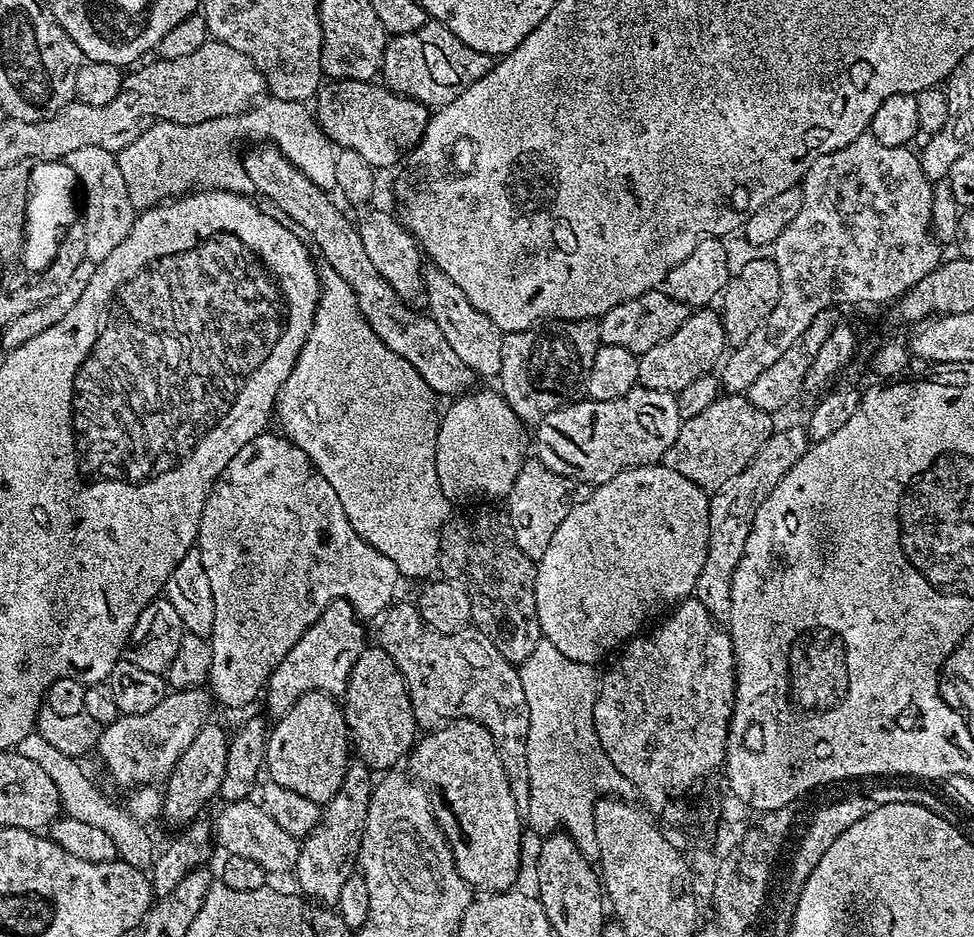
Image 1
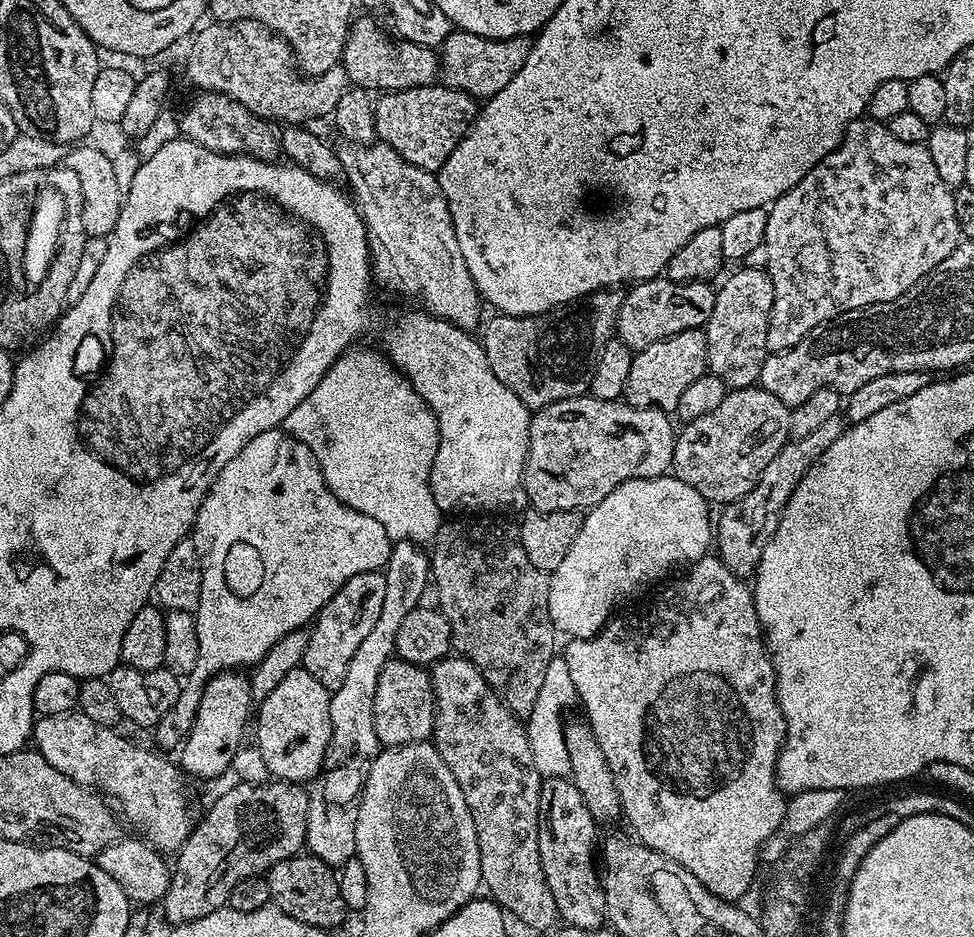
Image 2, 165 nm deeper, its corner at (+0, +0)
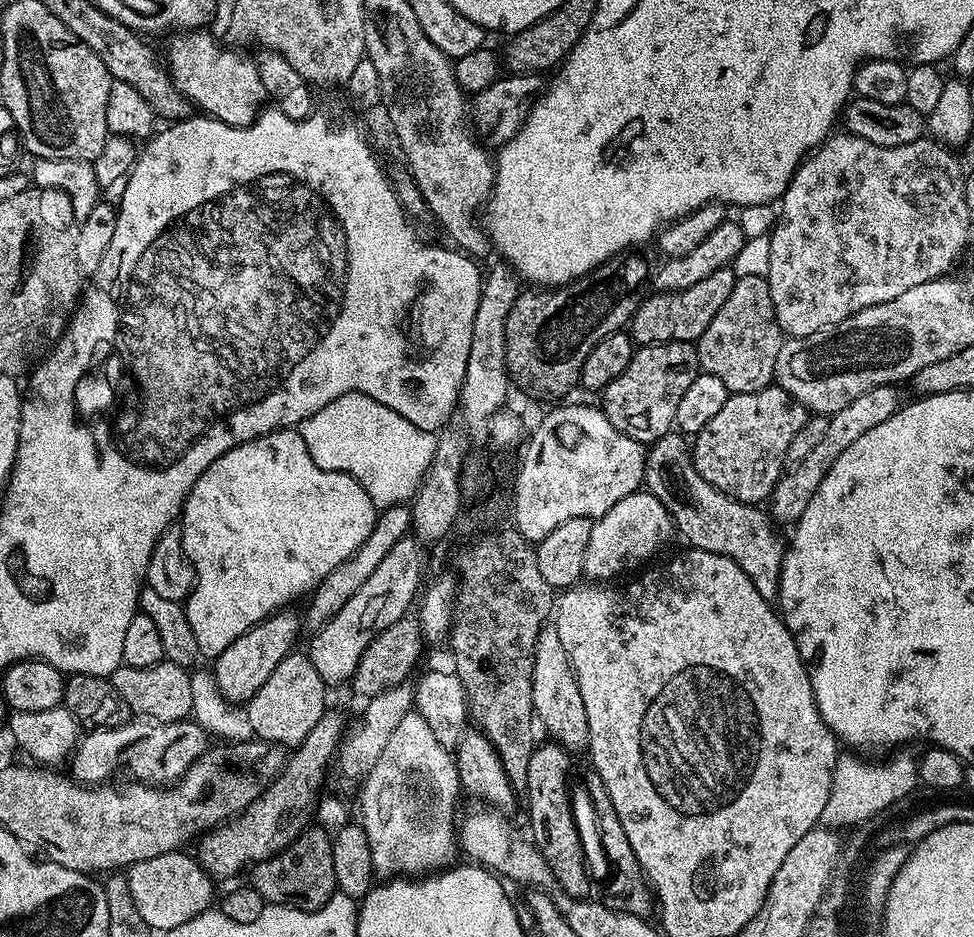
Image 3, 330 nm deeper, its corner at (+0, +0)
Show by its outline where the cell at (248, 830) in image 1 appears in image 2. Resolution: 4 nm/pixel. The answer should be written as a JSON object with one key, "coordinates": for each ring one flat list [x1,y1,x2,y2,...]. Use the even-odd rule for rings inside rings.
{"coordinates":[[79,710,75,712,67,712,66,714,62,714,61,716,42,716,39,717,32,725,32,734,30,737,31,743,34,745,35,751,38,751,42,754,42,758,46,758,46,762,50,762,50,766,54,766,54,770,58,770,62,774,66,774,70,779,74,782,78,782,84,788,90,788,93,790,99,790,105,797,114,799,120,803,119,811,122,813,124,811,123,819,133,824,134,827,137,828,139,835,143,837,147,843,151,844,153,848,156,849,157,852,161,854,176,854,179,849,183,846,183,843,186,842,187,836,191,834,192,829,194,827,194,817,192,818,192,804,188,801,188,788,184,785,184,780,186,781,186,776,183,771,175,763,172,764,167,760,164,755,159,751,151,752,148,748,139,748,138,745,135,744,132,740,127,740,126,737,120,733,120,730,116,728,107,728,106,726,98,726,98,722,93,722,92,719,86,718,86,714,82,714]]}

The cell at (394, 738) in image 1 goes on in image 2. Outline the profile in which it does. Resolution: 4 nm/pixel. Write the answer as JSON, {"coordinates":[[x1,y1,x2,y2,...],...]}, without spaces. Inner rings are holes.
{"coordinates":[[393,658,378,674,378,691,374,694,374,734,384,748,419,744,432,734,436,717,436,699,432,693,431,675,421,665]]}

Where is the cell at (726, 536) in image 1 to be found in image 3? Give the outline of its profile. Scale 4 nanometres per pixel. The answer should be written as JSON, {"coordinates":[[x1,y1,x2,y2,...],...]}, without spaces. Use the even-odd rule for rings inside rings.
{"coordinates":[[891,384,872,388,866,394,862,394,862,398,854,398,854,402,850,402,850,406,842,406,842,410,828,416,826,434,822,434,818,446,814,446,814,450,810,450,810,454,806,454,806,458,802,458,802,462,791,465,781,475,780,481,777,482,776,488,771,494,770,515,777,525,795,525,796,521,802,518,806,506,810,506,810,498,814,498,814,490,818,490,822,478,826,478,830,466,834,466,834,462,838,462,838,454,842,454,842,450,846,450,846,446,853,444,856,439,862,438,862,434,866,434,866,430,874,430,874,426,878,426,878,422,886,422,886,418,890,418,890,414,894,414,902,407,902,399,900,400,896,391,897,389]]}

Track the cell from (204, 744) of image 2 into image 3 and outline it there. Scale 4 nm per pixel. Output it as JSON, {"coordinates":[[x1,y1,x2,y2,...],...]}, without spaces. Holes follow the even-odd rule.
{"coordinates":[[292,610,273,612,265,620,246,630,246,634,234,638,234,642,230,642,230,646,226,646,226,650,215,657,213,664,216,665,211,665,210,671,218,682,218,690,222,690,227,700,239,705,251,700,254,694,258,694,258,690,262,690,262,686,266,686,266,678,274,674,274,666,278,666,278,662,282,662,282,658,293,651,292,643,295,642,296,635,302,632,302,620,297,613,295,616,288,611]]}

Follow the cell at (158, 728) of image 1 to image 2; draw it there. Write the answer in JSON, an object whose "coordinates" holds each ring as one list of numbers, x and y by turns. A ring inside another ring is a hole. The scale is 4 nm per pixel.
{"coordinates":[[271,428,258,434,258,438,250,438,250,442,246,442,246,446,242,446,242,450,238,450,238,454,234,454,234,458,230,458,230,462,226,462,226,466,222,466,218,478,209,488,206,498,198,510,190,538,200,554,200,569,202,570,200,601,194,613,198,630,198,662,192,673,183,681,178,694,178,702,174,702,172,709,155,726,154,735,156,735,157,742,161,744,161,746,159,745,161,749,173,748,176,750,183,745,185,738,188,737,188,732,192,729,194,718,198,714,198,702,202,698,202,690,208,679,219,672,251,669,263,658,266,650,270,650,270,646,274,646,274,642,278,642,278,638,286,638,286,634,311,625,312,621,316,619,316,615,326,606,326,602,330,602,330,598,334,598,334,594,338,594,340,587,346,582,350,582,350,578,354,578,354,574,378,572,387,568,394,543,386,534,386,526,382,526,382,522,346,506,332,493,330,486,324,481,324,475,310,446,306,446,301,440,280,428]]}

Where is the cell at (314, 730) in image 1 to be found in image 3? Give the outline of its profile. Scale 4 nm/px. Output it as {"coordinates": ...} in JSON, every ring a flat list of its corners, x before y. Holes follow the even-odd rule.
{"coordinates":[[290,654,274,666,274,674,266,678,266,686,258,690,246,707,250,714,250,726,259,739,269,740,272,744,297,746,314,730,318,718,322,718,326,701,324,692,326,685,318,678,318,670,310,662,306,654]]}

